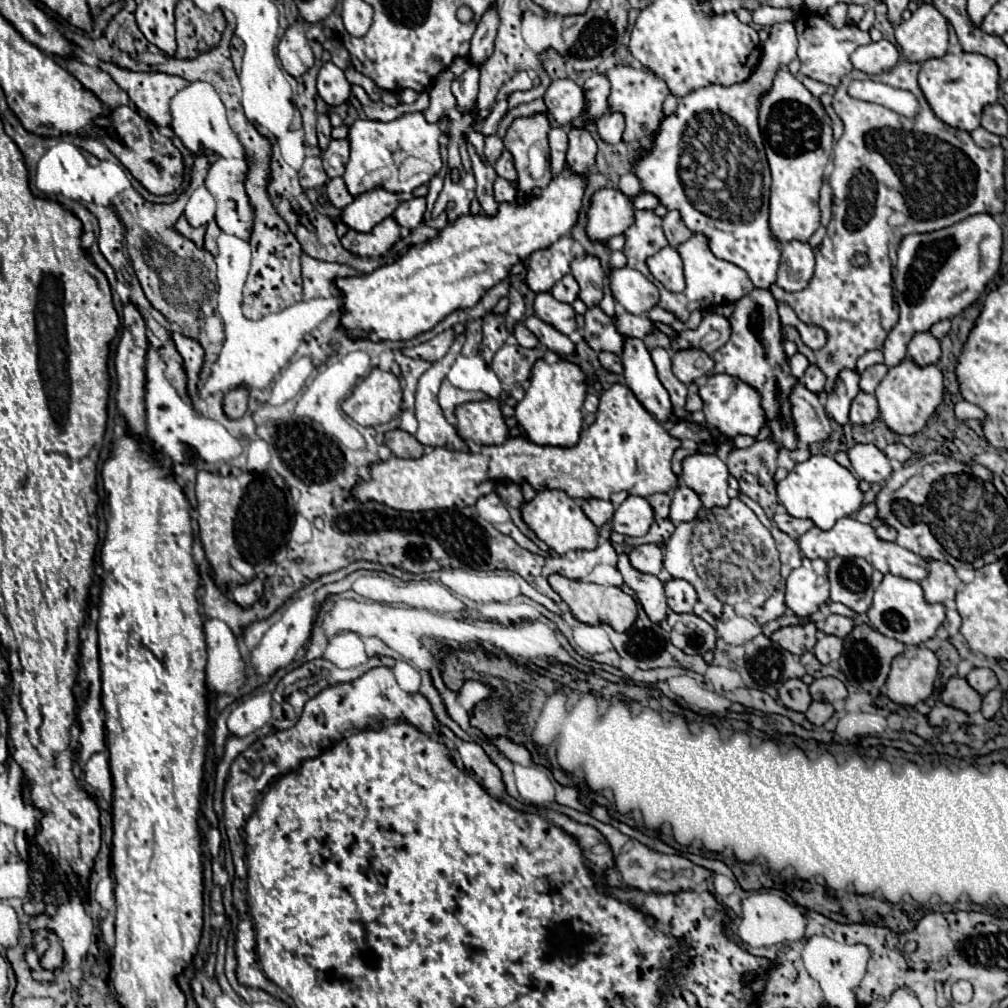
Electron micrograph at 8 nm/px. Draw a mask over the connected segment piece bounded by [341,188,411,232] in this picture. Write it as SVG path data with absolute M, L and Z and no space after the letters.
M373 188L371 192L365 192L363 196L357 196L347 208L343 208L341 212L341 220L347 228L355 230L355 232L371 232L371 228L375 228L375 224L383 222L387 216L391 216L395 212L395 208L403 202L409 200L411 194L391 194L383 188Z

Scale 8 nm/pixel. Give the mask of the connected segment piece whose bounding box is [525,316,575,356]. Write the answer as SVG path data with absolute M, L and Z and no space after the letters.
M537 316L527 318L525 326L537 336L537 340L539 340L541 346L545 346L547 350L555 352L557 356L573 356L575 354L575 344L565 334L561 334L559 330L555 330L553 326L541 322Z

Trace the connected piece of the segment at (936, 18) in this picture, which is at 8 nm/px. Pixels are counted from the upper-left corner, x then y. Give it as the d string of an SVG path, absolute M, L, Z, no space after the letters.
M925 2L913 12L911 20L901 22L895 28L903 60L919 64L943 58L947 54L947 36L947 20L935 6Z

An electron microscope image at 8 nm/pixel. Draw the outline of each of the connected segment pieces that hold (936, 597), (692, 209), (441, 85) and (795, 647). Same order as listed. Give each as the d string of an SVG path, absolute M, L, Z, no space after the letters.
M929 560L929 576L921 582L925 600L929 604L943 604L947 600L955 600L957 586L961 586L961 580L957 578L951 564Z
M795 22L773 24L769 38L763 44L763 54L757 70L749 80L735 86L705 86L679 98L679 106L657 128L655 140L641 146L633 158L633 172L641 182L641 192L657 196L667 210L679 210L685 226L693 234L703 234L717 258L723 258L743 268L755 288L769 288L777 278L781 252L769 232L769 164L757 124L757 108L761 94L771 86L775 70L787 66L797 56Z
M443 70L433 80L433 84L429 86L429 100L431 102L429 102L427 110L423 110L423 116L431 124L449 120L449 112L457 108L457 100L455 100L455 96L451 92L451 80L455 80L453 72L451 70Z
M809 622L809 624L803 624L803 626L787 626L787 628L781 628L777 630L771 640L777 642L783 650L795 654L795 656L801 656L805 652L811 652L815 648L815 624Z

